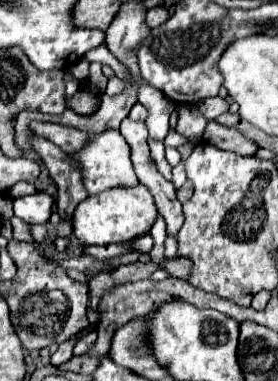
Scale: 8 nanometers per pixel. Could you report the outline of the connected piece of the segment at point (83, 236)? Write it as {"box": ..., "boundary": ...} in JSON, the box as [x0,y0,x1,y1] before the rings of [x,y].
{"box":[74,184,158,246],"boundary":[[[138,184],[134,188],[106,190],[102,194],[88,196],[86,202],[78,204],[78,210],[74,212],[74,234],[84,246],[122,244],[150,232],[156,218],[158,218],[158,210],[146,186]]]}

